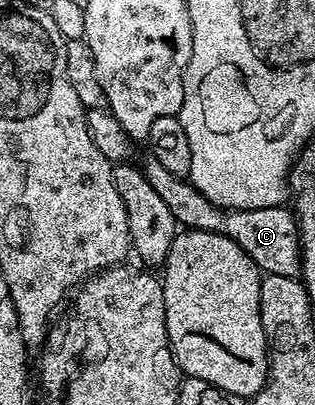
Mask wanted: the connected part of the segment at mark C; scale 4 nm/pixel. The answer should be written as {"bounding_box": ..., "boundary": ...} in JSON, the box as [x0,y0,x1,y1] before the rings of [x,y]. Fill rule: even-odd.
{"bounding_box":[141,155,297,278],"boundary":[[[148,155],[146,161],[141,164],[145,178],[149,179],[149,184],[165,201],[165,206],[169,207],[178,225],[186,229],[201,229],[206,232],[219,233],[222,236],[229,237],[231,241],[237,241],[238,245],[254,260],[254,264],[259,270],[268,276],[278,274],[282,277],[297,278],[297,246],[295,246],[295,232],[293,232],[293,222],[289,214],[269,210],[269,212],[260,212],[258,209],[239,210],[217,207],[209,202],[207,198],[196,190],[186,179],[169,173],[165,166],[157,162],[155,156]]]}

